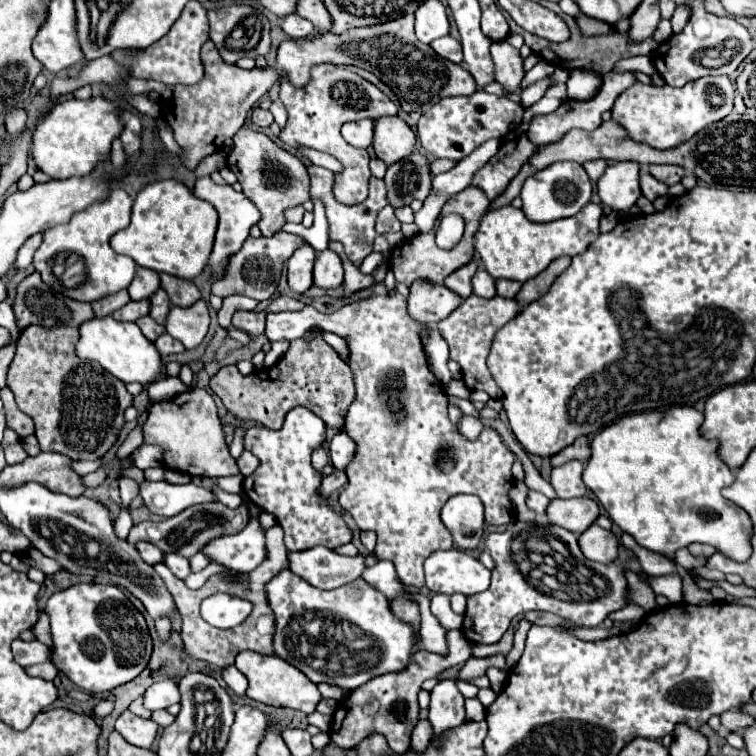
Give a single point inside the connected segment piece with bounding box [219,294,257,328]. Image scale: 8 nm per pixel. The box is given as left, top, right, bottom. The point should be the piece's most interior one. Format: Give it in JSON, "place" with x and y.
{"place":[230,305]}

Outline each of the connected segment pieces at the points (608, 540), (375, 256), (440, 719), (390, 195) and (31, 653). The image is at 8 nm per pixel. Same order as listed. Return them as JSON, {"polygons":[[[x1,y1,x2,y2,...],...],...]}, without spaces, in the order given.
{"polygons":[[[595,524,579,536,579,544,583,556,593,562,613,562,617,558,619,540,613,536,611,530,603,530]],[[371,252,365,260,363,260,363,264,359,266,359,270,363,272,363,274,371,274,377,266,379,266,379,262,383,260,383,256,381,256,381,252]],[[439,680,431,690,429,704,429,722,433,724,433,738,445,732,447,728,459,726,465,722,465,706,463,696,457,690,455,680]],[[413,152,411,156,391,164,385,174,387,202,393,208,409,206,411,200,425,200,431,190,429,162,423,154]],[[15,640,13,646,13,656,15,656,15,662,21,664,23,668,25,666,33,666,33,664,43,664,43,662,49,662,49,656,51,656,51,650,33,640,33,642,23,642,23,640]]]}

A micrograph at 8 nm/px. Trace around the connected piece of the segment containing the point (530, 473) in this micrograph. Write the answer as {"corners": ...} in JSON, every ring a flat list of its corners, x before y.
{"corners":[[481,418,481,422,483,422,485,426,495,428,495,430,501,434,501,438,503,438,504,443,508,447,511,447,510,450,518,456,517,458,522,462,524,467,526,477,524,479,524,483,527,487,530,490,544,494,550,500,555,499,557,496,553,487,539,474,532,461,529,459,528,454,525,453,518,441,513,440,513,436,511,436,511,434,509,434,509,430,505,428,505,424,503,424,501,420,483,420,483,418]]}

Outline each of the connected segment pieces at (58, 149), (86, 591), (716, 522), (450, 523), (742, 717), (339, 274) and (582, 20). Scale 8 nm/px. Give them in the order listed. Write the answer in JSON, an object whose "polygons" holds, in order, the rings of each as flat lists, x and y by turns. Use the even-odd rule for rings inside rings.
{"polygons":[[[105,98,91,100,65,100,57,102,37,124,33,132,31,154,35,166,55,180,71,176,85,176,97,166,99,158,109,156,111,142,121,134,123,124,119,122,119,108]],[[81,582,73,584,65,590,55,592,45,606,45,612,51,618,51,636,53,636,53,662,59,670,63,670,81,690,93,692,109,692,115,686,121,686,143,672,151,656,151,636,141,612,127,600,127,596,113,584,97,584,97,582]],[[675,406,665,412,641,412,617,420,591,440,591,458,583,472,583,482,609,512,609,518,623,532,631,534,639,546,651,552,673,558,675,550,699,542,713,546,725,558,745,562,751,556,749,540,753,536,753,522,743,508,721,496,721,490,729,486,735,476,717,456,717,446,699,434,701,422,703,414,691,406]],[[457,494,449,498,441,510,441,520,453,534,453,542,461,550,475,550,483,538,483,504,473,494]],[[729,710,729,712,723,712,723,714,721,714,721,724,723,724,727,730,731,730,731,732,741,732,743,728,753,726,755,720,749,718,747,714,743,714,741,710,735,710,735,712]],[[329,248,319,252,315,258,315,268,313,268,313,284,323,290,331,290,343,284,343,266,341,258,331,252]],[[579,14,575,16,581,32,585,36,593,36,593,34,609,34,613,28,607,24,607,22,601,22,601,20,595,20,595,18,589,18,585,14]]]}

